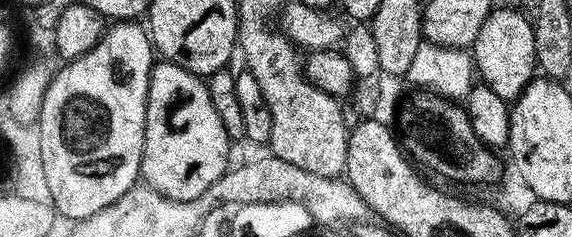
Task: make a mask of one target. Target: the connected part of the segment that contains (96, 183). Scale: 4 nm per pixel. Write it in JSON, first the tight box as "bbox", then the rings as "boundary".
{"bbox":[38,20,154,219],"boundary":[[[120,20],[105,29],[90,52],[72,62],[64,62],[61,70],[59,67],[53,73],[52,83],[46,88],[38,111],[38,145],[52,206],[61,219],[94,216],[94,212],[114,204],[114,200],[137,185],[144,151],[148,77],[153,65],[154,47],[147,29],[139,21]]]}

